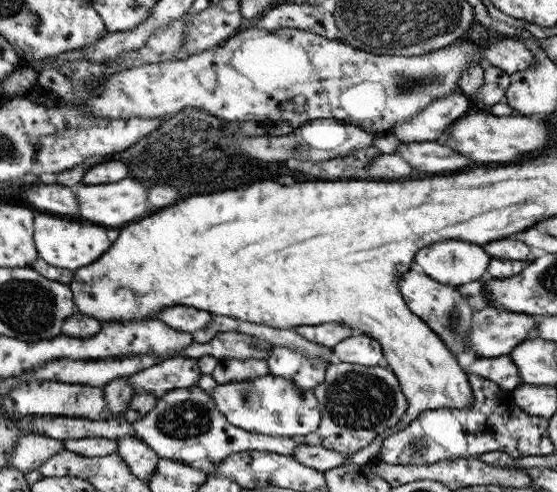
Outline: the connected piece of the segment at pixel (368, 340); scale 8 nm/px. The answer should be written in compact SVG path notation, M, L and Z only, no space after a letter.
M356 333L339 341L338 345L331 348L335 361L353 363L363 366L386 366L384 350L379 341L374 338Z

